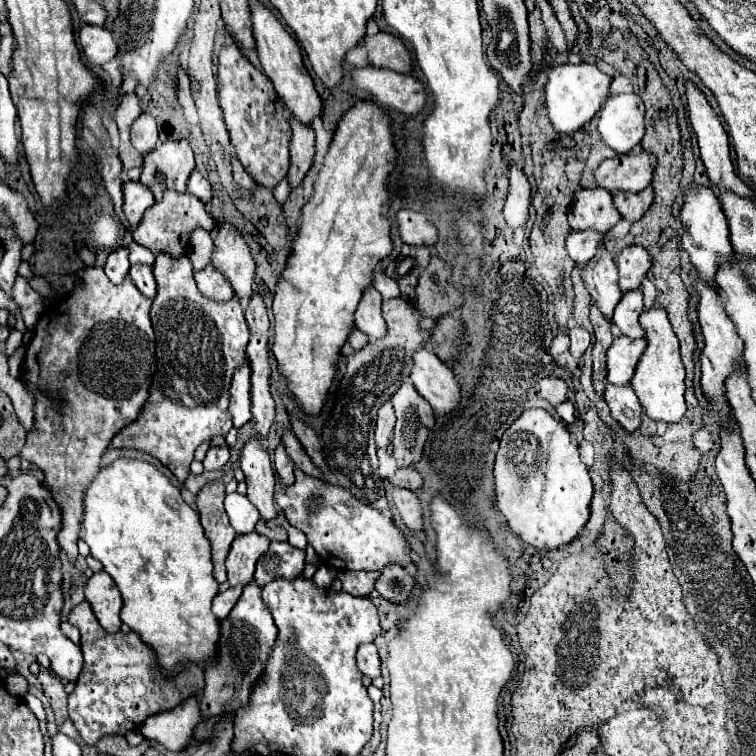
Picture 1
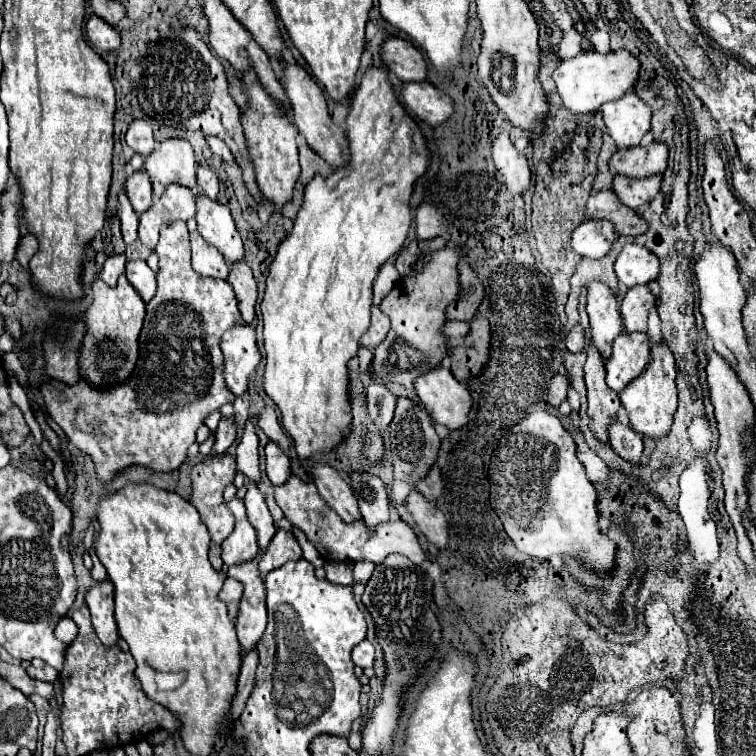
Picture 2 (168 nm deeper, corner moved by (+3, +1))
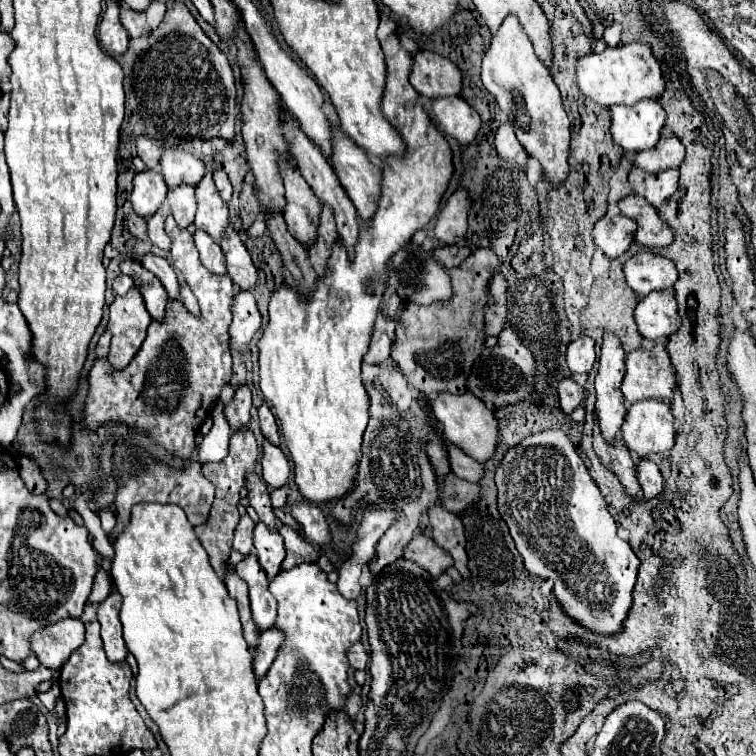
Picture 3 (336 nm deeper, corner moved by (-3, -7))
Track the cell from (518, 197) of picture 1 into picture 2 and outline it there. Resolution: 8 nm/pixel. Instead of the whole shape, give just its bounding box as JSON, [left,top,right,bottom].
[492,134,530,196]

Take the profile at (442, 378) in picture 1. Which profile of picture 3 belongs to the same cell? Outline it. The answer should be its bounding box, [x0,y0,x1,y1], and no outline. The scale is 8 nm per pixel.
[430,392,498,462]

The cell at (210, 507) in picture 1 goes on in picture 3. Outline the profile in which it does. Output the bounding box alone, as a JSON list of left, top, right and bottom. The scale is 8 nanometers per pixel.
[196,428,258,580]

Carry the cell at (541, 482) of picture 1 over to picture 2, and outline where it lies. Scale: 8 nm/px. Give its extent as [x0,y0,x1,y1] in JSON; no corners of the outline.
[490,412,616,576]

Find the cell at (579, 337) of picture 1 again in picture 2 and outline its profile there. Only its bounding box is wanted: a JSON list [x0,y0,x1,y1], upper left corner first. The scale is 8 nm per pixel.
[566,324,584,354]

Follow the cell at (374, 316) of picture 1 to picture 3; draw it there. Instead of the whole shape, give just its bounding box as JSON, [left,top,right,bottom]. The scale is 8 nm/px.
[364,332,392,364]

